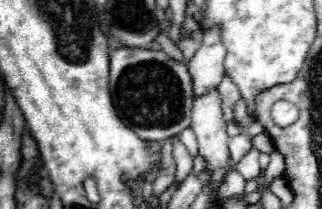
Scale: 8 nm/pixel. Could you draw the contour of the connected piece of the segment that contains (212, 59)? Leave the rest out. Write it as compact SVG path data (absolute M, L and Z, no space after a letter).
M218 28L204 30L202 46L188 64L190 76L194 80L194 96L204 96L220 86L226 74L224 56L226 56L226 48L220 42Z

